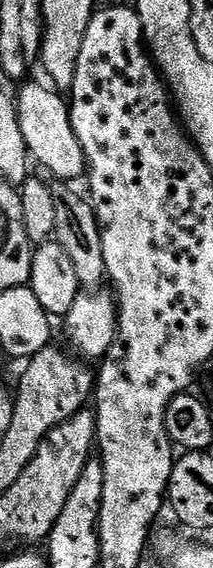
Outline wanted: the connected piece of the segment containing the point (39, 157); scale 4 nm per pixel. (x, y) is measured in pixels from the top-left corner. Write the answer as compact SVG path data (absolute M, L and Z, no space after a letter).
M26 81L21 84L22 92L17 92L18 120L20 133L24 133L27 152L46 171L51 171L58 181L73 181L87 174L86 154L72 129L70 108L67 100L57 90L49 86Z

